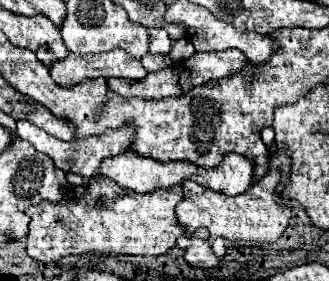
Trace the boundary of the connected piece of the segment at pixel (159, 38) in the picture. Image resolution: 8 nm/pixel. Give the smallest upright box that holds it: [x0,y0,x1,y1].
[149,29,171,55]

